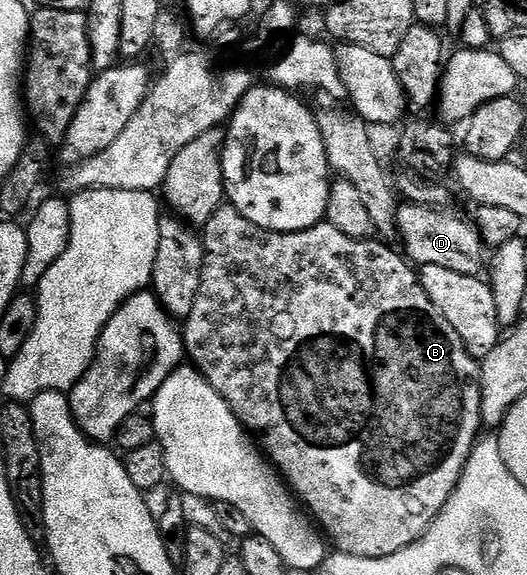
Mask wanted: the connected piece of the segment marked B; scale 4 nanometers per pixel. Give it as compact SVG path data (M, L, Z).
M224 206L218 208L211 215L207 224L202 225L201 235L203 237L203 245L205 246L201 290L191 315L186 317L185 324L187 324L187 328L184 327L182 329L185 352L189 360L191 356L190 363L198 368L199 373L211 383L213 390L217 390L217 394L221 394L221 398L225 398L225 402L233 410L235 417L243 423L248 433L256 434L255 432L259 432L260 438L263 439L264 445L262 444L262 447L265 449L268 461L274 465L279 475L283 477L287 487L297 497L300 505L313 517L314 523L321 529L324 537L338 551L350 556L356 556L357 558L385 558L389 554L397 554L397 550L405 550L405 546L417 542L426 534L427 529L438 518L443 507L449 502L449 498L455 493L455 487L459 484L459 479L463 477L463 471L467 466L467 459L473 449L475 449L475 442L480 439L481 429L483 428L483 419L481 418L482 383L480 361L474 360L467 353L467 347L463 345L463 339L457 334L457 330L453 330L453 326L449 326L449 322L445 322L441 310L437 310L437 306L433 306L429 294L425 294L425 290L421 286L418 271L398 251L395 253L393 249L386 248L383 244L378 244L378 242L383 243L378 239L354 240L349 238L349 234L337 230L337 226L330 222L315 224L311 228L306 228L303 232L270 232L264 228L257 227L253 222L249 222L249 218L242 216L236 208Z

